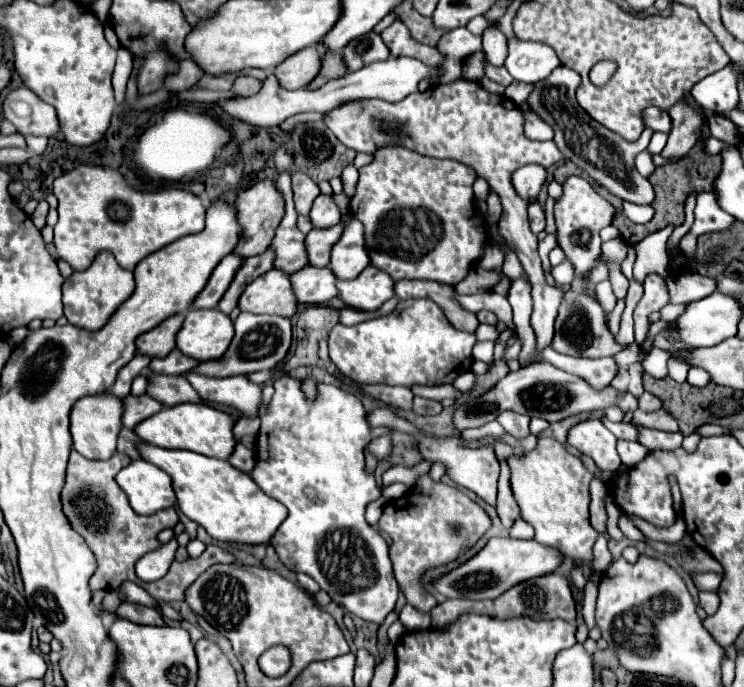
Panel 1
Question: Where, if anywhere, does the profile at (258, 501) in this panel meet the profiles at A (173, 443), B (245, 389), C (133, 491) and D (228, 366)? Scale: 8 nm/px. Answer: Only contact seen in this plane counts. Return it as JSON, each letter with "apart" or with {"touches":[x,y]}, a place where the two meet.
{"A":{"touches":[183,449]},"B":"apart","C":{"touches":[165,473]},"D":"apart"}

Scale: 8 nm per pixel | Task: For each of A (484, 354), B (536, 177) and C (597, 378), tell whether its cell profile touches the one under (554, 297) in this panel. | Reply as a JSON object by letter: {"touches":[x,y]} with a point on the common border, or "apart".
{"A":"apart","B":{"touches":[514,171]},"C":{"touches":[544,350]}}

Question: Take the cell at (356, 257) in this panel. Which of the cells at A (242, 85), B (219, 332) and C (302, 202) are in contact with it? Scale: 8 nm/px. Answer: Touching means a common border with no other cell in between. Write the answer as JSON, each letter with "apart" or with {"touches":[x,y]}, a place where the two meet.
{"A":"apart","B":"apart","C":"apart"}

